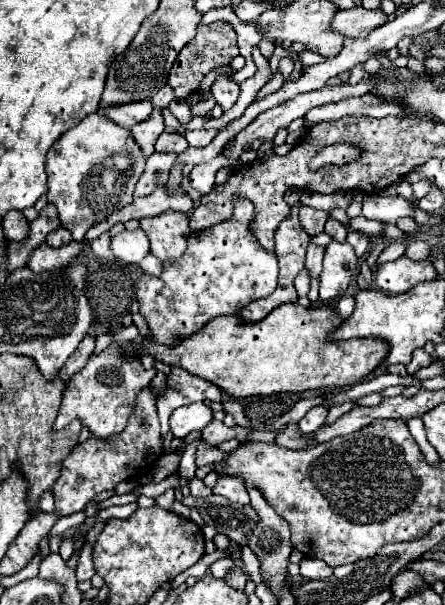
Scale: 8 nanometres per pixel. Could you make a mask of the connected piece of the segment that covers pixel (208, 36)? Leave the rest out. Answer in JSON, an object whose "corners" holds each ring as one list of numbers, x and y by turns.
{"corners":[[213,22,209,26,199,24,197,36,179,52,175,64,173,64,171,72,169,72,169,84,175,90,175,98,177,100,187,100,191,94,199,92,199,84,205,78,205,74,211,72,213,68,229,64,237,54,239,54,237,34,231,28,231,24,227,24,227,22]]}

